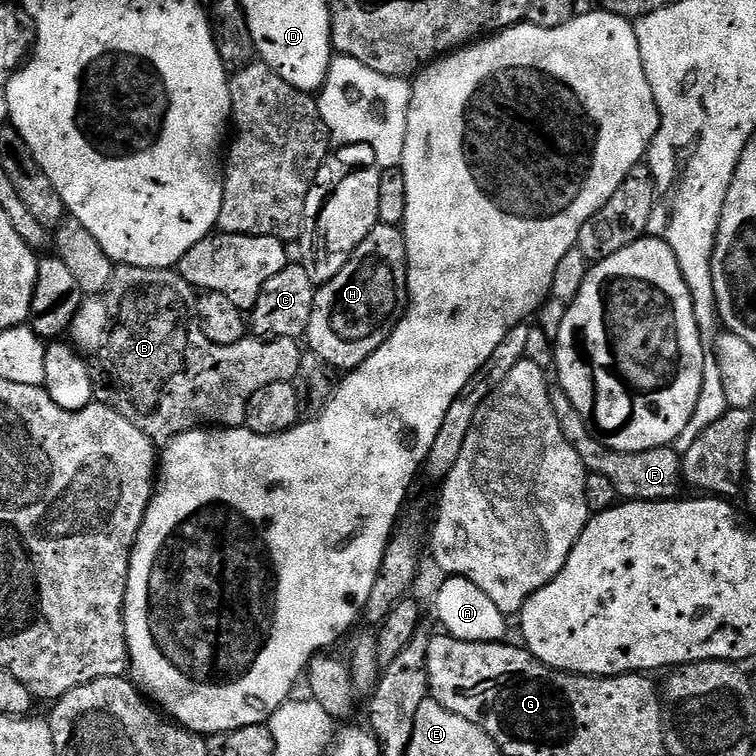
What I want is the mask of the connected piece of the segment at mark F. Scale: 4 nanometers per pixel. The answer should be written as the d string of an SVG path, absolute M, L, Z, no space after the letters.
M558 386L549 387L548 397L554 406L554 414L558 418L558 426L562 426L562 434L578 450L584 467L589 472L606 474L610 482L614 482L617 497L625 501L630 500L671 500L679 497L680 484L682 485L682 456L675 447L655 448L654 450L642 450L641 452L616 452L613 448L607 448L602 441L596 439L592 429L578 414L574 402Z

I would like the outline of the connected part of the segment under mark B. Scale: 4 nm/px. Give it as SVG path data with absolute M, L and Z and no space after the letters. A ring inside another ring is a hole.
M117 264L112 270L112 287L107 291L106 299L110 305L106 353L112 363L110 376L118 400L121 400L119 411L157 445L167 445L175 436L205 426L245 427L250 398L254 398L262 386L270 386L274 382L292 382L301 375L306 352L300 340L274 340L252 334L234 346L210 342L198 319L197 289L187 284L179 271Z

